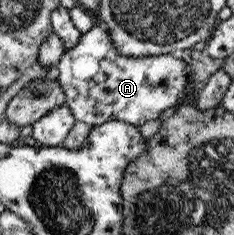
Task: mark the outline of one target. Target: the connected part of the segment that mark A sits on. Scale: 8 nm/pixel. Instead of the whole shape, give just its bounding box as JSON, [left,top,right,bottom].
[54,22,190,126]

